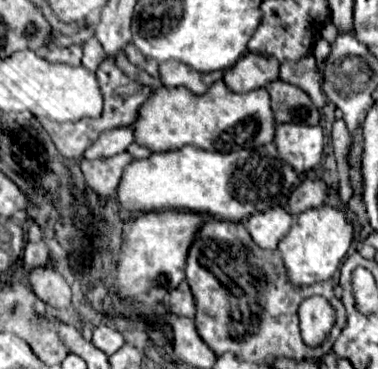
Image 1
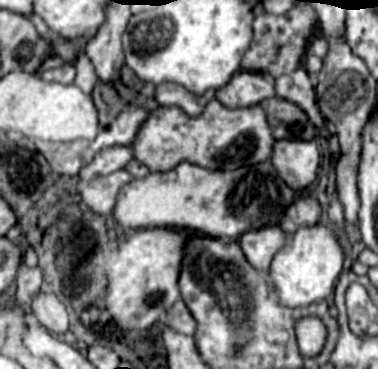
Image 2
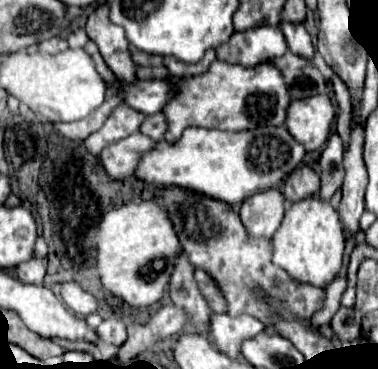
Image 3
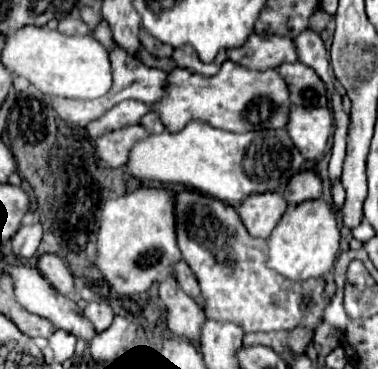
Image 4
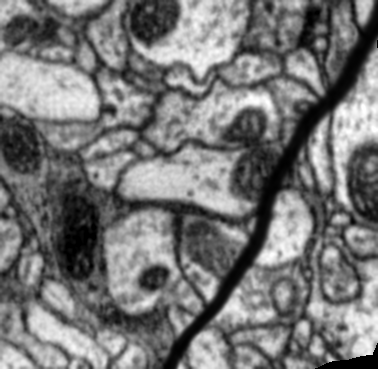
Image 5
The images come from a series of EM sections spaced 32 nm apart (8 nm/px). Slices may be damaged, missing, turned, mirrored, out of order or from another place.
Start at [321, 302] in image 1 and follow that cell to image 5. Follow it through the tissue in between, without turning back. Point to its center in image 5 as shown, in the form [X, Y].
[284, 293]

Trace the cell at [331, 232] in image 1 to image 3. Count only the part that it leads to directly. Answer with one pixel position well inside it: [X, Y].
[309, 246]

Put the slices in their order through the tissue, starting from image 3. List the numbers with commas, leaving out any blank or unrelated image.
3, 4, 5, 2, 1

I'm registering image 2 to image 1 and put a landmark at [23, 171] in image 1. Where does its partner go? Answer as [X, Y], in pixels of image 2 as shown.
[18, 191]

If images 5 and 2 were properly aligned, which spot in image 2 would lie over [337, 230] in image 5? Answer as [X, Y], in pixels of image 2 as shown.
[361, 271]

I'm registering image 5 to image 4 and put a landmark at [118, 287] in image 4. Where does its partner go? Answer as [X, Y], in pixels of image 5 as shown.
[125, 312]

